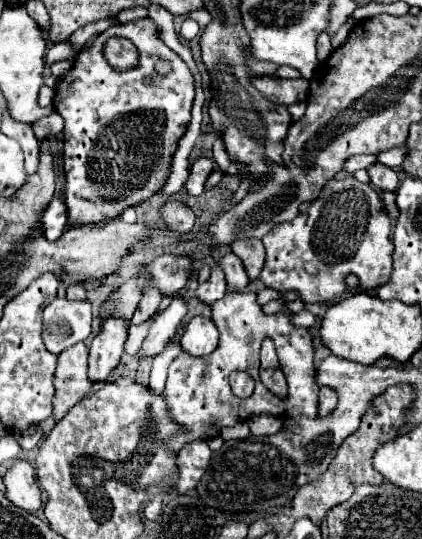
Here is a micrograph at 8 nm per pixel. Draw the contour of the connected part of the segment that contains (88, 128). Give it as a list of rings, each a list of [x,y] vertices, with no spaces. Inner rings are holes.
[[[136,20],[124,26],[112,26],[96,40],[82,48],[76,56],[70,72],[58,78],[54,110],[66,120],[64,126],[64,174],[66,190],[64,204],[68,210],[68,224],[98,224],[106,218],[120,218],[130,206],[146,202],[150,196],[162,190],[168,180],[172,156],[178,148],[178,140],[184,136],[190,124],[190,110],[194,102],[194,76],[188,66],[158,38],[158,30],[152,20]],[[112,36],[122,36],[134,42],[138,50],[136,68],[118,72],[104,58],[104,44]]]

